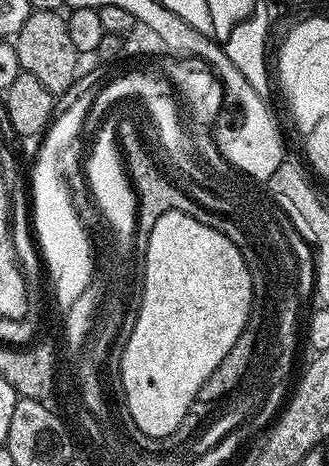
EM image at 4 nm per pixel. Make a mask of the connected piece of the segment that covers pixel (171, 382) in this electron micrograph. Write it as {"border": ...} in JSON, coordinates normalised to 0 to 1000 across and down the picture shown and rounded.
{"border":[[[544,455],[498,459],[483,468],[483,476],[462,485],[456,504],[462,506],[456,513],[456,567],[438,579],[432,655],[422,657],[398,721],[374,742],[368,803],[389,886],[398,888],[401,901],[438,933],[480,944],[523,931],[559,906],[562,893],[590,871],[590,858],[602,854],[608,828],[620,828],[632,803],[644,803],[644,794],[657,794],[657,785],[669,785],[669,777],[681,777],[681,760],[693,760],[693,751],[705,751],[717,725],[729,725],[733,712],[745,708],[745,693],[754,691],[769,648],[769,601],[757,592],[754,571],[745,569],[729,536],[708,524],[702,509],[666,502],[635,485],[617,485],[608,476],[596,476],[596,468],[571,468],[571,459],[547,459]]]}

